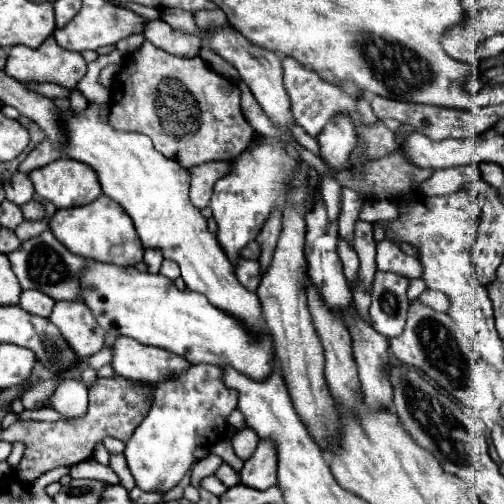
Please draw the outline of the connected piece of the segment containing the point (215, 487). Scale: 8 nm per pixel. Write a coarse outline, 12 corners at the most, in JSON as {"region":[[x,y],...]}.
{"region":[[214,476],[202,478],[200,486],[216,496],[226,492]]}

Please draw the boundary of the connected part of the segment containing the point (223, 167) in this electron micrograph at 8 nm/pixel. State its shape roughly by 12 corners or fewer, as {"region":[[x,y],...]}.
{"region":[[208,162],[190,170],[190,200],[206,208],[214,182],[230,170],[228,162]]}

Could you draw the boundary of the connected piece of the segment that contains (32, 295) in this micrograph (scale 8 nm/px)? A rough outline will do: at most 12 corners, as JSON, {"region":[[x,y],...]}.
{"region":[[36,290],[22,292],[20,306],[48,318],[54,300]]}

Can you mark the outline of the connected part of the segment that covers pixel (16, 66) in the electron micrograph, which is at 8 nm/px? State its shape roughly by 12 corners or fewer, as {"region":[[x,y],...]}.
{"region":[[50,36],[40,48],[12,46],[6,74],[74,90],[86,74],[80,52]]}

